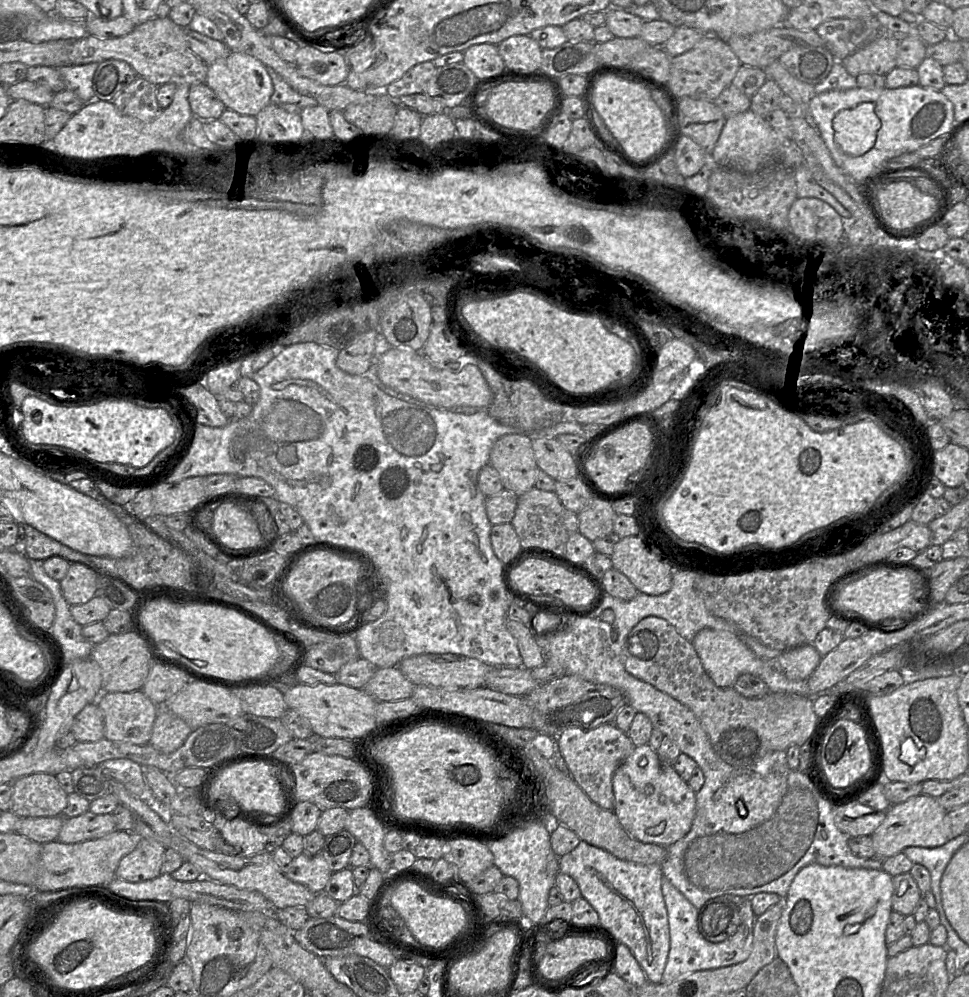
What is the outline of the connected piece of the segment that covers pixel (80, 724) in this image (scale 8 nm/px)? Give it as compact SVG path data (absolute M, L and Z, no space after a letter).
M97 702L87 704L74 718L71 732L77 742L96 742L104 738L104 721Z

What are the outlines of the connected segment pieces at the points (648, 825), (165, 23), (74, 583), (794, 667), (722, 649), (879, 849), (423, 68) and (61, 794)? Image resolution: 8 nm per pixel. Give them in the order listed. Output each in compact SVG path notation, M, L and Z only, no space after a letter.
M641 745L624 759L612 778L614 813L622 827L643 843L669 847L691 829L696 813L696 792L672 765L664 763L649 745Z
M154 17L135 26L127 35L103 39L87 34L70 43L70 65L101 63L116 59L127 62L139 77L156 86L165 83L176 85L197 85L205 83L208 71L206 64L190 48L185 29L169 17Z
M76 563L69 565L60 586L68 604L84 604L98 594L98 577L88 565Z
M811 644L798 646L778 655L778 662L790 680L807 680L819 665L821 655Z
M705 628L697 632L691 642L705 672L718 687L733 687L741 674L759 676L759 671L763 667L764 661L758 658L737 635L729 631Z
M920 794L903 803L891 805L886 811L883 822L871 834L876 857L886 859L902 853L907 847L934 848L950 840L950 833L946 836L945 816L947 811L938 803L937 799Z
M432 61L419 63L409 69L398 80L390 83L384 93L393 100L411 94L424 93L427 82L434 75L436 67Z
M34 773L15 780L12 785L11 811L19 817L61 816L67 806L68 794L60 786L56 775Z

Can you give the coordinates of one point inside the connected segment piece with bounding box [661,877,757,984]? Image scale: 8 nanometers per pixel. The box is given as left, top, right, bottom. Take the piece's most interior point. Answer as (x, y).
(689, 952)

